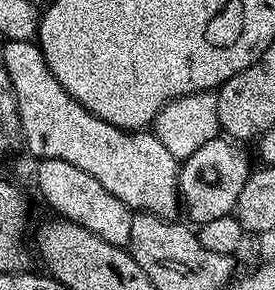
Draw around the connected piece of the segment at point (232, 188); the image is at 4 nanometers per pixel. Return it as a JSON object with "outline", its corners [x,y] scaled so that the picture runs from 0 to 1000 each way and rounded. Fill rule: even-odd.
{"outline":[[[793,466],[764,479],[764,493],[735,493],[705,534],[665,545],[655,572],[655,686],[665,731],[684,731],[680,759],[702,779],[724,783],[764,769],[764,755],[807,755],[855,738],[865,672],[924,579],[924,559],[887,514],[898,510],[884,497]]]}

